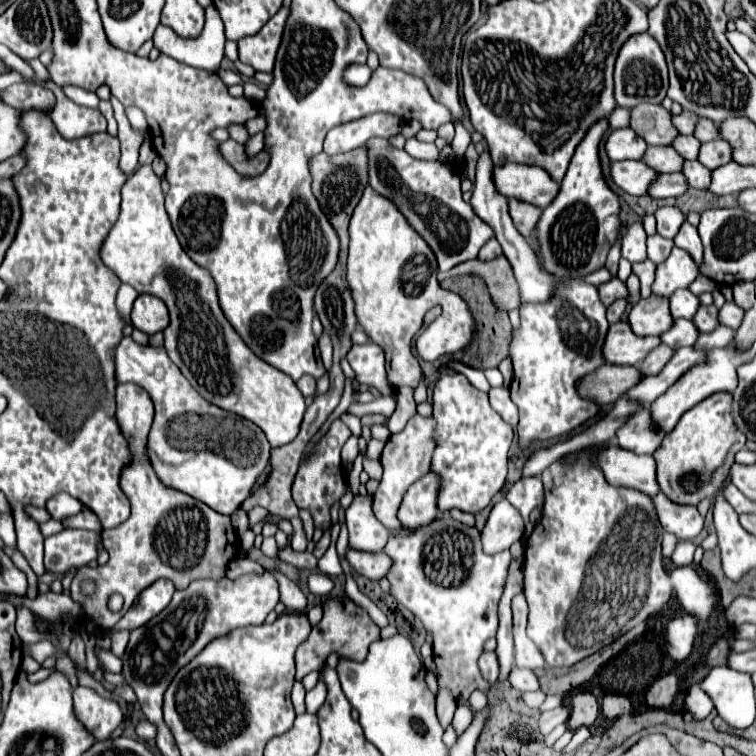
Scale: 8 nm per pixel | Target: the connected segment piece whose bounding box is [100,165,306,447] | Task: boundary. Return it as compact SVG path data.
M150 165L138 167L126 181L122 189L122 211L118 221L112 225L110 233L102 241L100 247L100 257L104 265L116 273L116 277L122 283L132 285L138 293L150 293L160 297L168 311L170 311L170 325L164 329L164 349L168 357L176 363L176 367L182 371L182 375L190 381L190 385L210 403L218 405L224 411L232 411L236 415L242 415L244 419L250 419L256 423L268 437L272 447L282 447L290 441L300 431L300 423L306 411L304 395L296 387L296 383L278 371L276 367L268 365L260 357L256 357L248 345L240 339L240 335L232 329L228 319L224 317L220 305L218 305L218 295L216 295L216 285L210 277L208 271L198 267L186 251L180 247L180 241L176 239L170 219L164 209L164 191L160 187L160 177L152 171Z

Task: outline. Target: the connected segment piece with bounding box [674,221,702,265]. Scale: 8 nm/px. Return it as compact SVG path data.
M686 221L686 223L682 225L682 229L680 229L680 233L676 235L674 243L676 243L680 249L688 251L690 257L696 261L696 265L700 265L700 261L702 261L702 243L700 243L700 237L698 237L696 227L692 227L692 225Z

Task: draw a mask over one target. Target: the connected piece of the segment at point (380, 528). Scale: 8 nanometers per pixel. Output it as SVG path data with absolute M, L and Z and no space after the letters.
M356 495L348 507L350 547L358 551L382 551L390 533L372 513L372 497Z

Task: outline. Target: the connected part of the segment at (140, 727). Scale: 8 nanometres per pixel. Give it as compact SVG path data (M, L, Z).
M140 721L138 725L136 725L136 733L138 733L138 737L142 739L142 741L148 741L148 739L154 739L156 737L156 725L152 725L150 721Z

